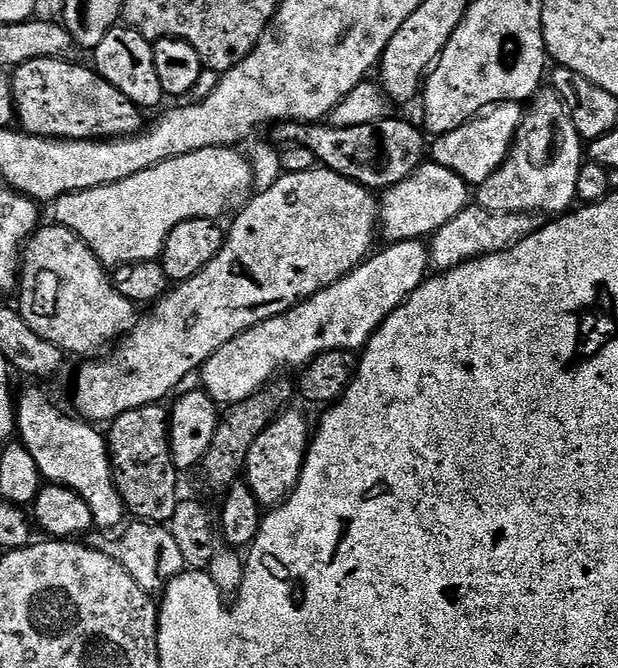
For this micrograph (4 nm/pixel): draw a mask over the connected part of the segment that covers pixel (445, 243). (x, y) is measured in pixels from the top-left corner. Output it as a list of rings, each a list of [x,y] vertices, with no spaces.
[[[479,206],[464,208],[446,226],[437,230],[435,236],[430,240],[430,264],[433,269],[447,270],[464,264],[467,260],[476,260],[479,256],[489,256],[492,252],[504,252],[510,246],[522,242],[530,234],[534,234],[540,227],[543,227],[546,220],[543,215],[530,212],[491,212]]]

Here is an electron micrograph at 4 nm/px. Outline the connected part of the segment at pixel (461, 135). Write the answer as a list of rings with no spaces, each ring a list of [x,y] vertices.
[[[519,103],[495,105],[458,126],[458,130],[450,130],[445,136],[435,137],[430,144],[431,163],[446,166],[446,170],[454,170],[454,174],[458,174],[470,186],[479,186],[502,166],[512,148],[512,139],[516,137],[521,119],[522,108]]]

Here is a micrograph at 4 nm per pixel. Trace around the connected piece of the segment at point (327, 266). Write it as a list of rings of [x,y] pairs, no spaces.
[[[317,166],[310,172],[289,172],[281,175],[281,180],[276,180],[269,186],[265,192],[260,192],[240,213],[236,216],[236,221],[232,224],[232,229],[227,229],[224,244],[218,250],[218,254],[210,263],[204,267],[198,274],[194,274],[194,278],[189,280],[181,280],[171,290],[164,293],[155,304],[147,309],[148,312],[139,317],[136,325],[133,326],[131,332],[127,333],[115,345],[116,353],[113,354],[112,360],[100,360],[101,358],[92,358],[80,368],[80,373],[76,376],[76,408],[81,417],[89,422],[100,422],[96,420],[105,420],[111,422],[119,418],[122,414],[126,414],[135,408],[141,408],[147,404],[160,404],[168,395],[171,397],[173,393],[181,387],[180,383],[191,374],[192,371],[203,369],[208,358],[215,354],[222,346],[226,346],[226,342],[230,342],[238,334],[242,334],[246,330],[250,330],[254,326],[258,326],[262,322],[266,322],[275,316],[282,316],[285,312],[289,312],[291,308],[295,308],[301,300],[308,300],[316,292],[329,288],[334,282],[341,280],[348,272],[352,272],[368,259],[373,251],[372,243],[378,237],[378,200],[369,189],[355,184],[352,180],[348,180],[342,174],[331,172],[329,168]]]

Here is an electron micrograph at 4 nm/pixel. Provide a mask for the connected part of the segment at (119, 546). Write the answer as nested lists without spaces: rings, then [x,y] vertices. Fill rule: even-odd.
[[[133,519],[125,523],[118,534],[112,530],[93,531],[90,544],[102,554],[117,560],[126,574],[130,574],[130,578],[134,578],[134,582],[138,582],[138,586],[142,586],[142,590],[149,594],[163,593],[168,587],[168,581],[179,576],[186,568],[178,543],[164,524],[150,524],[146,520]]]

